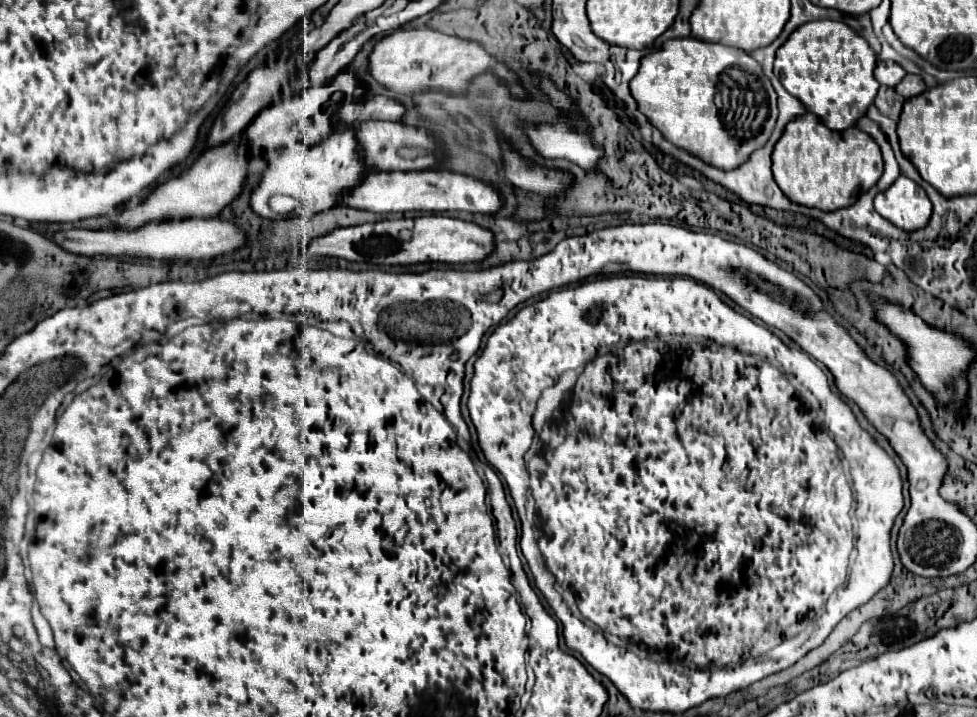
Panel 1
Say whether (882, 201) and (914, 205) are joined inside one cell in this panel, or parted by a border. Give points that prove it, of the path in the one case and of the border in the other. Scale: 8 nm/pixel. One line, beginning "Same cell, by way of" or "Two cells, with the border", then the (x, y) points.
Same cell, by way of (887, 211)

